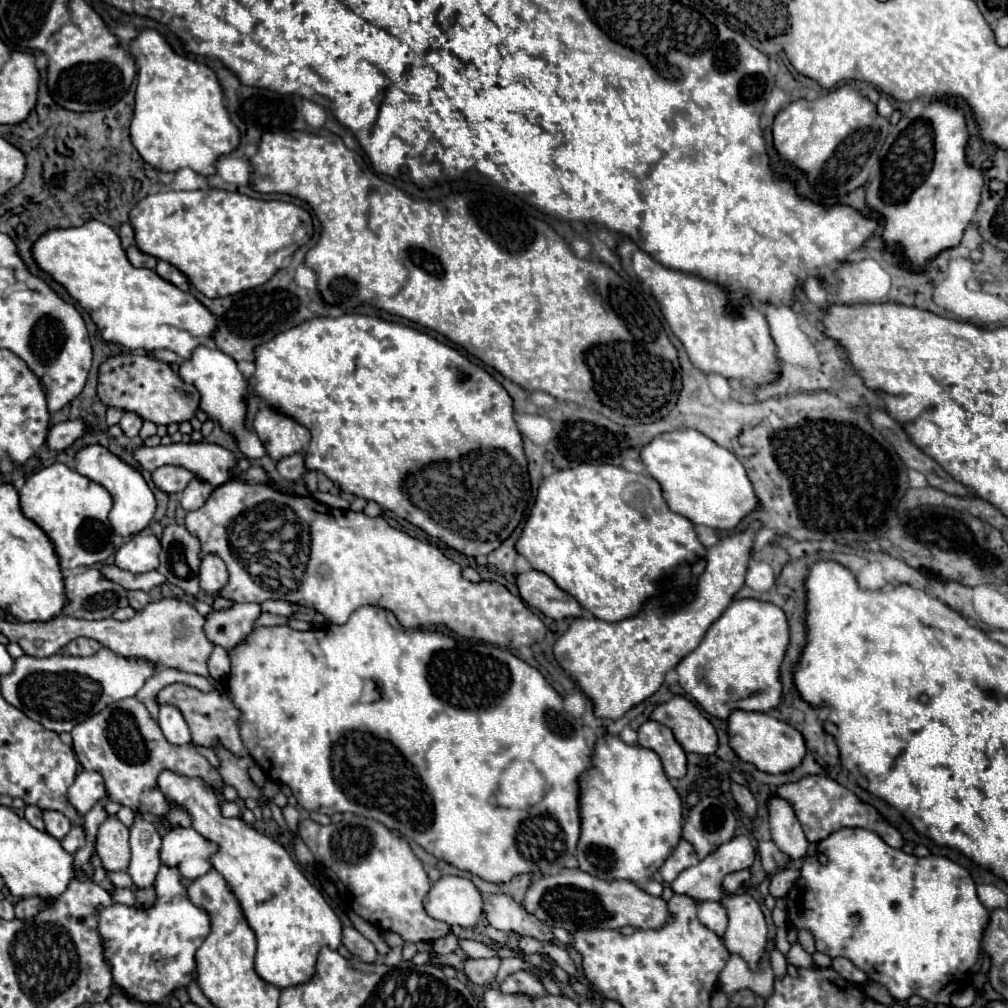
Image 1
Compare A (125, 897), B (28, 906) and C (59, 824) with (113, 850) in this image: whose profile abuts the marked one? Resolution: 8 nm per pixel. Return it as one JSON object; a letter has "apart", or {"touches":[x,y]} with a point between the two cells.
{"A":"apart","B":"apart","C":"apart"}

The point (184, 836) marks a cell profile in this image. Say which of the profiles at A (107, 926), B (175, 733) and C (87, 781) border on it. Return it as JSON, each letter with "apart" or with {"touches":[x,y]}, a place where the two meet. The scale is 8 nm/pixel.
{"A":{"touches":[176,869]},"B":"apart","C":"apart"}

